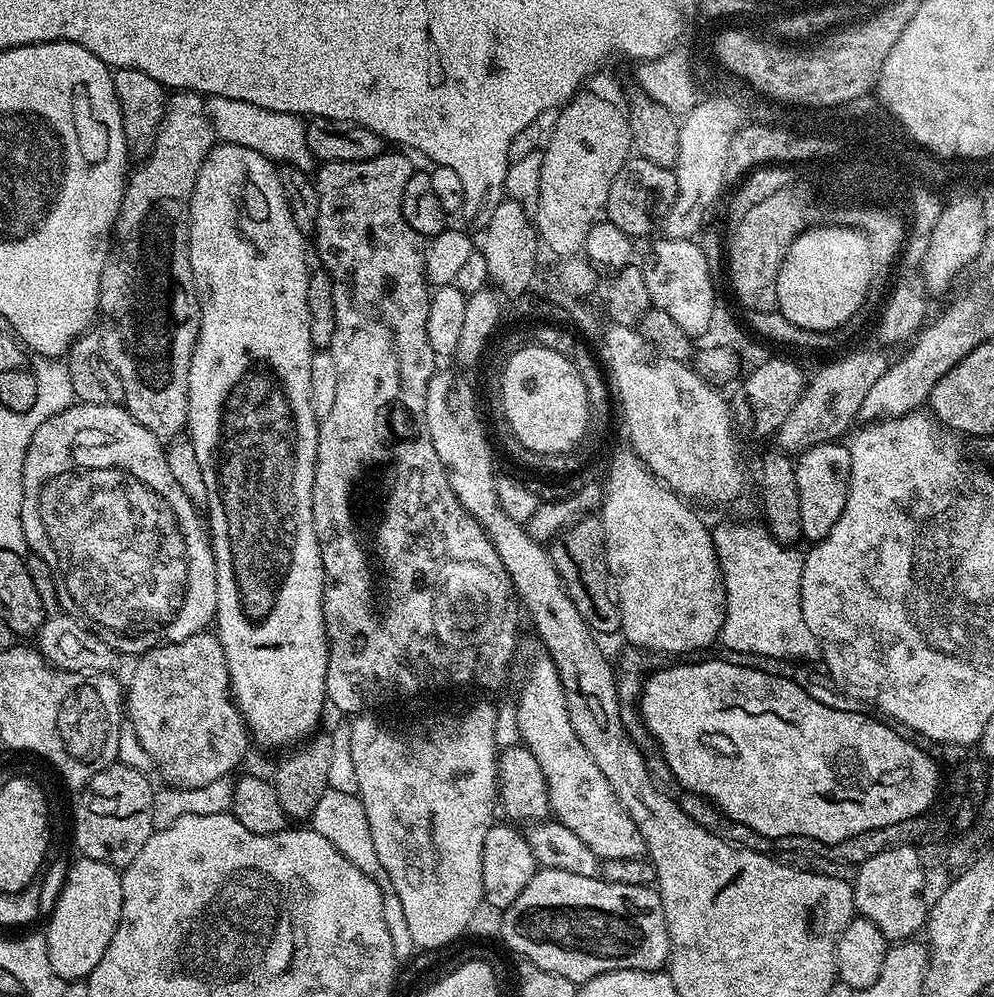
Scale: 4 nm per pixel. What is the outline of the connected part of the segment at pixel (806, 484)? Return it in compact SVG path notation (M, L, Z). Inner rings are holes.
M844 442L813 444L799 453L796 465L798 482L798 510L800 511L800 535L808 542L819 542L834 530L834 522L842 514L848 497L850 474L850 450Z

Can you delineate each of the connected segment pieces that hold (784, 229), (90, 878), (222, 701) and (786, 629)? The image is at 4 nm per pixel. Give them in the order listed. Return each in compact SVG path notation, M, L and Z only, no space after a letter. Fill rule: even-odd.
M772 196L772 200L764 200L760 208L752 208L752 212L744 216L744 224L740 224L736 240L726 240L726 272L728 268L741 309L777 311L776 279L780 273L780 264L789 246L801 233L796 228L796 208L800 208L800 204L793 204L788 196Z
M76 858L68 868L68 877L60 888L60 897L52 908L52 917L48 920L48 953L50 966L64 981L82 980L102 962L102 954L106 954L106 946L110 946L110 938L114 938L114 930L118 930L118 922L122 918L122 876L117 869L106 862L98 862L87 858Z
M199 632L182 642L149 648L137 660L130 688L126 690L126 712L130 726L164 781L174 788L197 788L227 777L245 756L250 733L231 697L228 667L219 637L212 632Z
M760 522L720 524L711 529L711 534L724 579L724 625L720 627L719 643L724 643L729 652L753 652L776 662L817 659L820 643L802 618L801 557L772 539Z

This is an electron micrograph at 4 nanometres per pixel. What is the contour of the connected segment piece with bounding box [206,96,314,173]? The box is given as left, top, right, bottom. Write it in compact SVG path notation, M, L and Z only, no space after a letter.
M209 96L206 100L208 118L212 121L212 131L223 143L246 146L258 150L268 160L277 165L289 164L298 170L311 173L314 168L314 157L306 142L306 124L294 112L275 112L238 98Z

